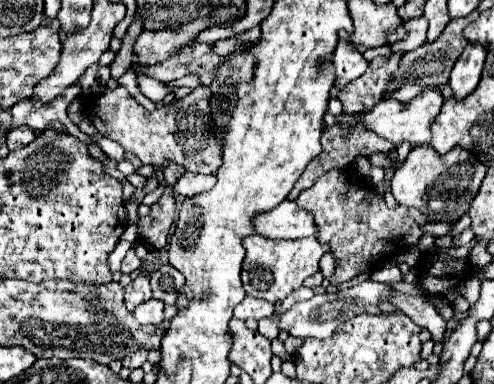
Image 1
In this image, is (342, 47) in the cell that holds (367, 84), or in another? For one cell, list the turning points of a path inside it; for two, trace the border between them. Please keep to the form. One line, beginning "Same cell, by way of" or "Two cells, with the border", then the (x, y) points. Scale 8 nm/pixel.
Two cells, with the border (340, 89), (343, 89), (349, 82), (351, 82), (351, 80), (355, 80), (355, 78), (362, 76), (369, 67), (369, 61)

